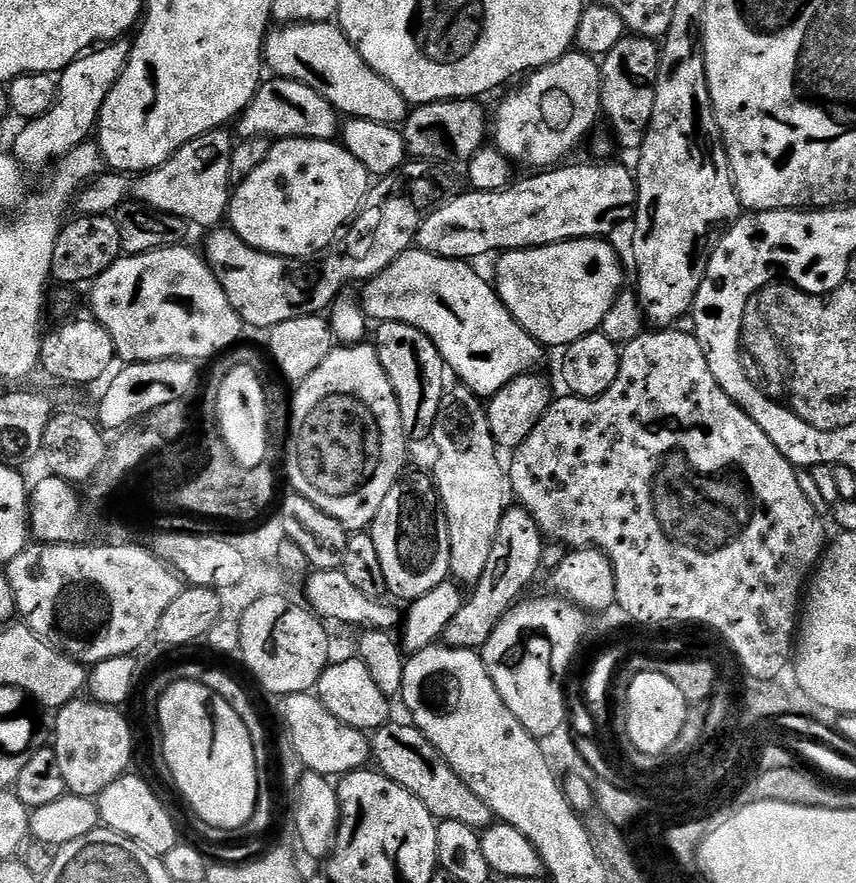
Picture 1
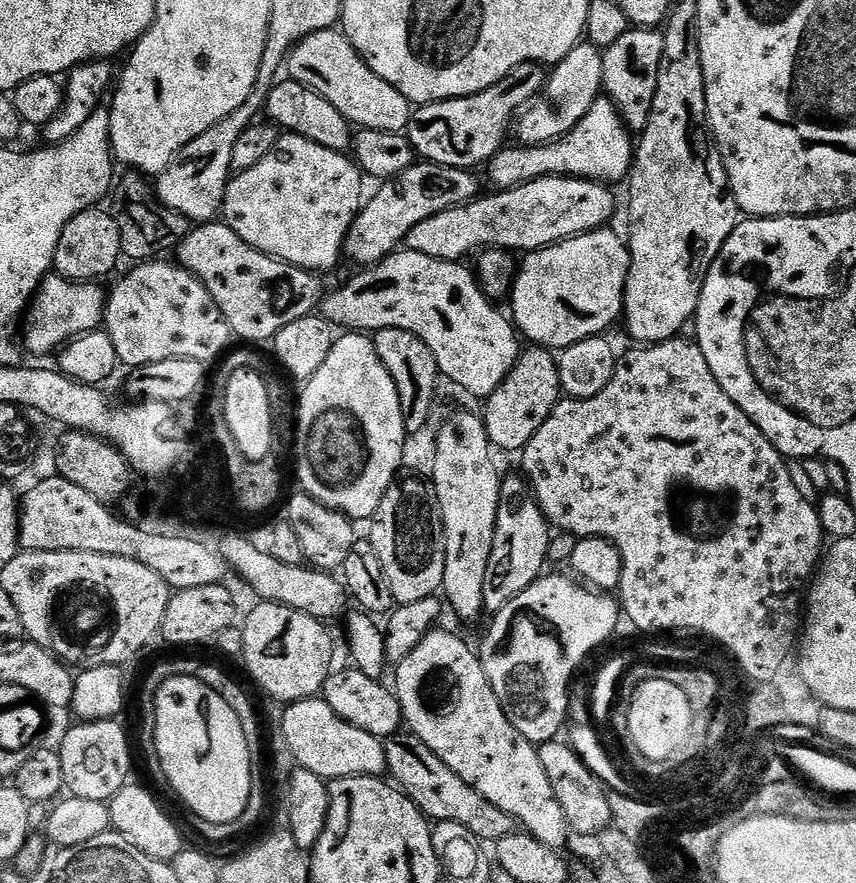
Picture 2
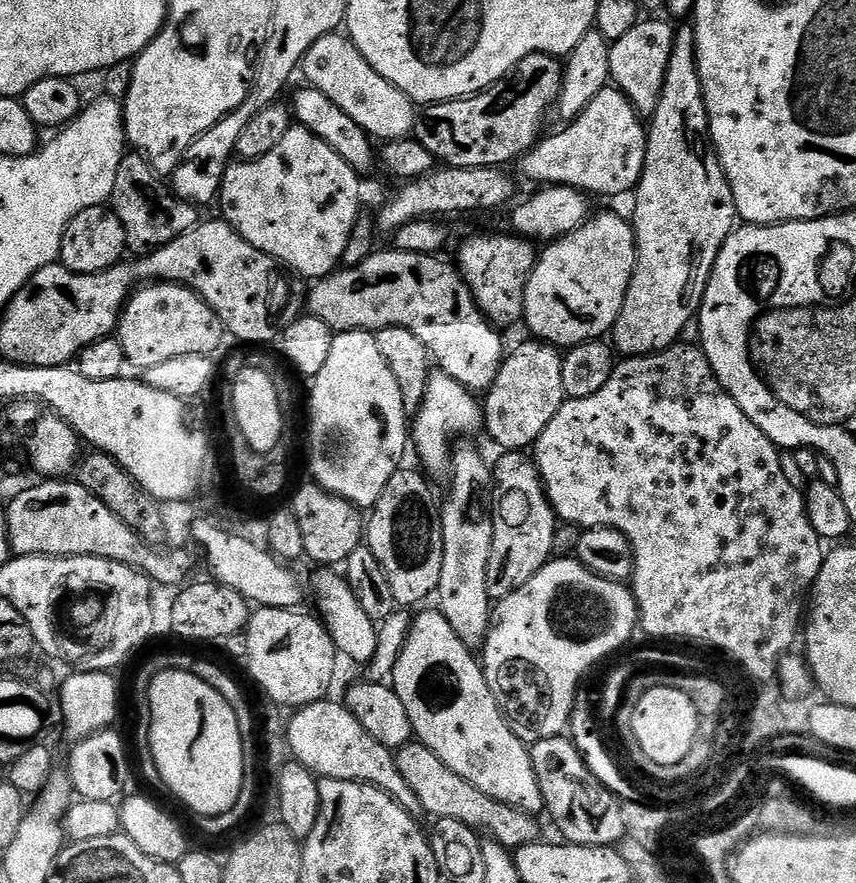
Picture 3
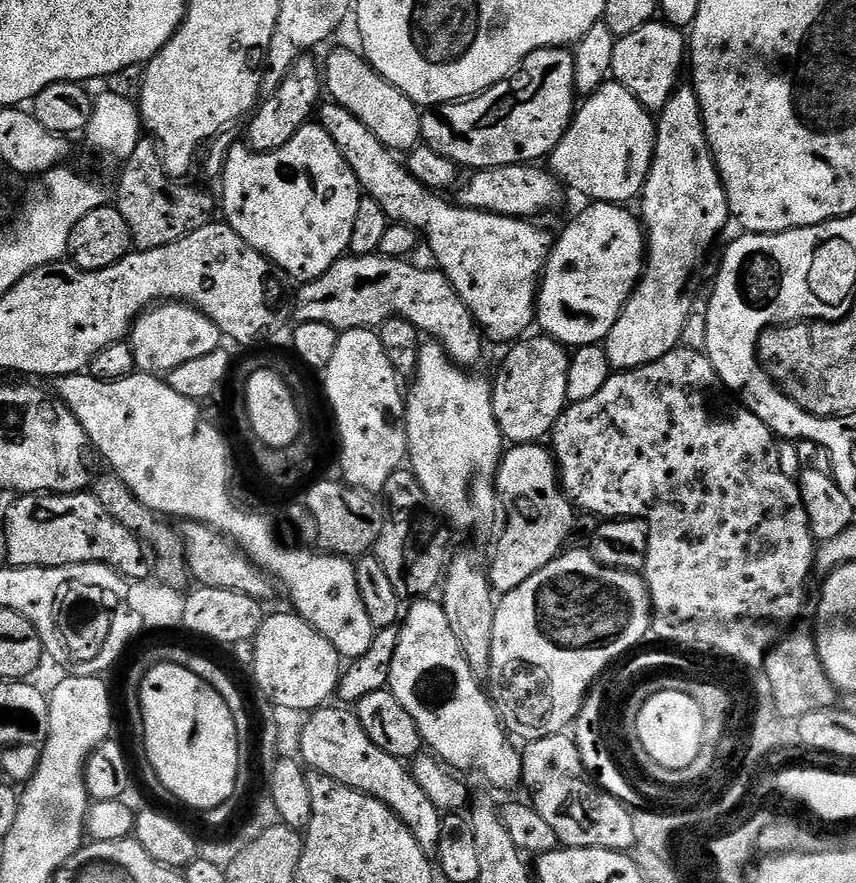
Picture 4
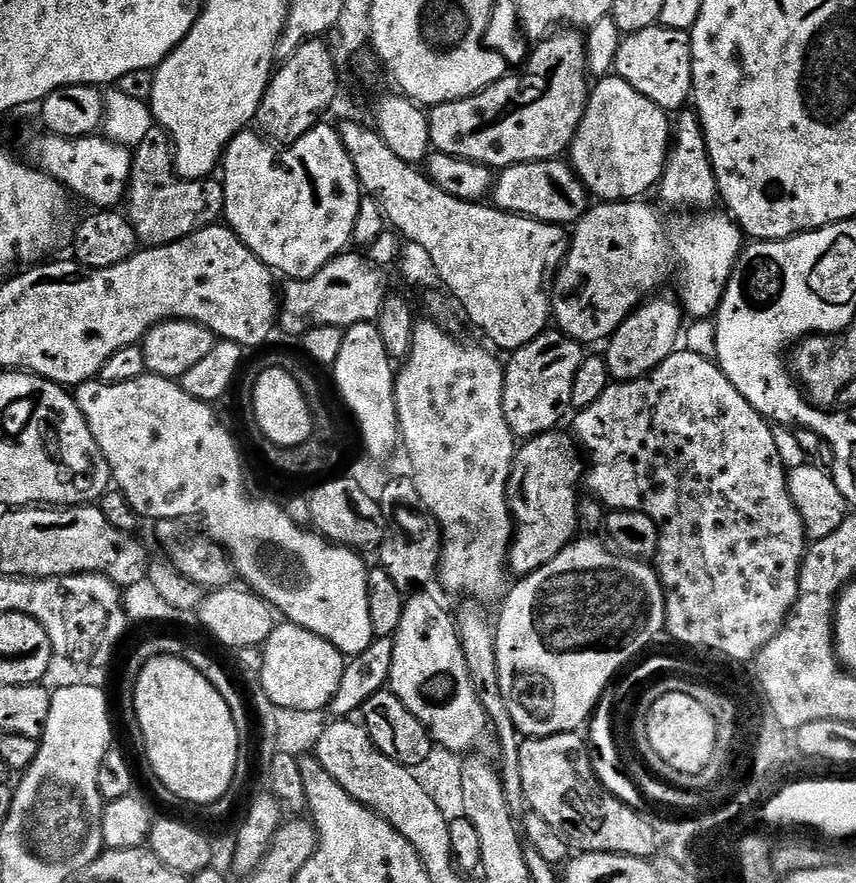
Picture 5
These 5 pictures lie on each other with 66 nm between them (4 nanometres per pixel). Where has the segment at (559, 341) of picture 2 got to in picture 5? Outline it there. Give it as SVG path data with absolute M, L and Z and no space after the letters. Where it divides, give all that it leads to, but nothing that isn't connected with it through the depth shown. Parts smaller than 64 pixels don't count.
M639 199L597 203L589 207L571 229L568 254L550 285L550 295L551 319L555 327L572 339L585 345L595 340L607 341L628 315L649 299L655 293L652 291L662 287L664 280L670 279L672 275L676 275L676 288L680 291L679 303L687 315L689 312L689 317L711 317L720 304L724 287L742 247L739 227L723 211L684 210L679 214L668 214L672 216L660 216L654 205L644 203L648 202Z

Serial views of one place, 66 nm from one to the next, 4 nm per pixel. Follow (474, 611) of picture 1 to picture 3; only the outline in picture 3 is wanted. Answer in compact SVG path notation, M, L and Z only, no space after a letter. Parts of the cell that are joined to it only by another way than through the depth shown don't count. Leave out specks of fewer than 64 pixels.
M508 450L494 464L496 486L496 514L493 523L493 549L490 550L486 590L492 602L505 600L514 590L526 586L538 570L553 559L552 547L556 544L558 517L544 490L535 459L528 460L523 451Z

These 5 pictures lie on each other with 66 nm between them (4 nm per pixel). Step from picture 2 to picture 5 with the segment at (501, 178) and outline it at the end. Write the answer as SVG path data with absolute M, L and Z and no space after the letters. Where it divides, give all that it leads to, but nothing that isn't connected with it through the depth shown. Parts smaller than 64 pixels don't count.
M609 74L591 85L584 117L570 145L570 163L597 201L639 200L660 183L673 131L669 113L638 94L630 82Z

